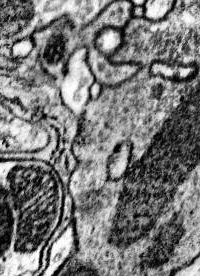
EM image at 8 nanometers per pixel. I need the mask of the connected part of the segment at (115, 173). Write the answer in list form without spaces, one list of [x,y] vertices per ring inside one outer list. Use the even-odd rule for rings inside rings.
[[[124,142],[112,156],[110,164],[108,164],[108,178],[110,180],[118,180],[126,174],[128,170],[128,160],[130,160],[130,144]]]

